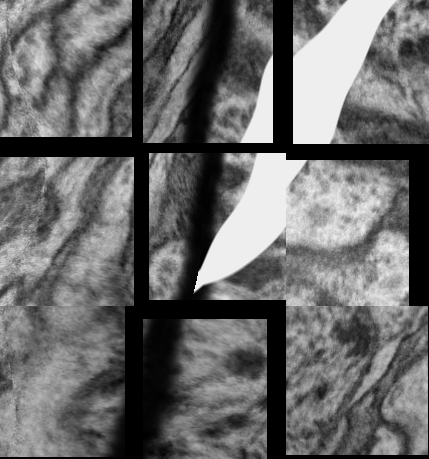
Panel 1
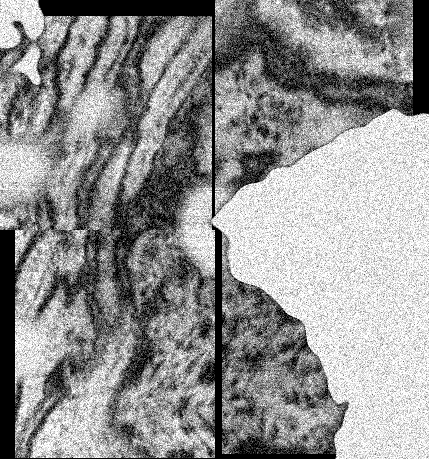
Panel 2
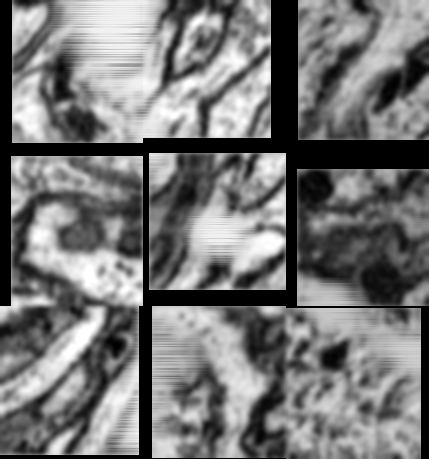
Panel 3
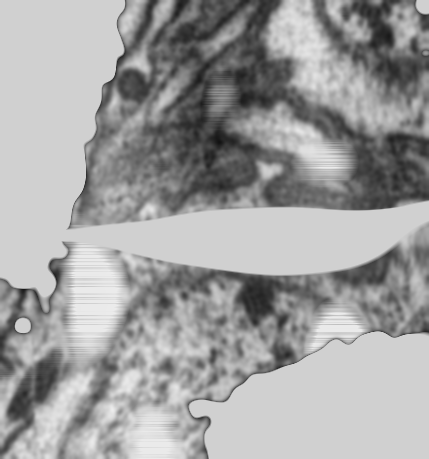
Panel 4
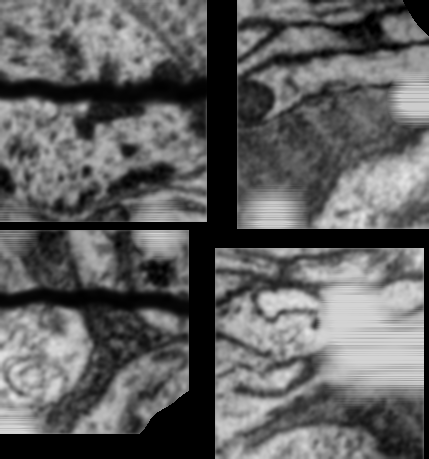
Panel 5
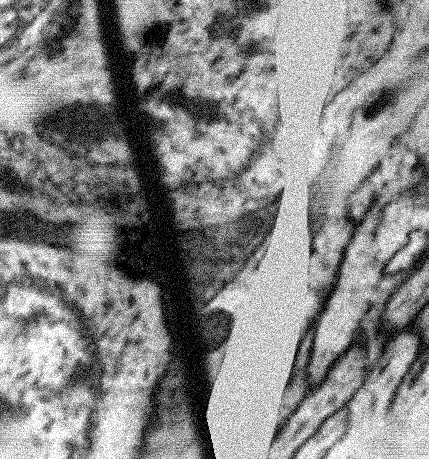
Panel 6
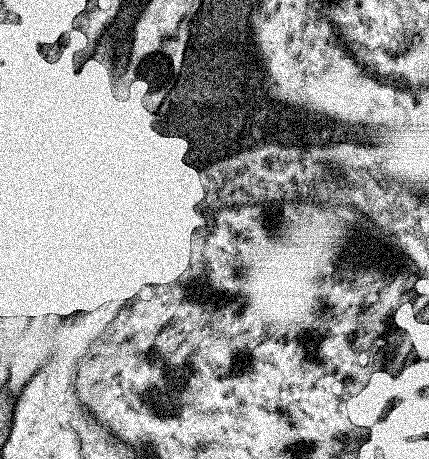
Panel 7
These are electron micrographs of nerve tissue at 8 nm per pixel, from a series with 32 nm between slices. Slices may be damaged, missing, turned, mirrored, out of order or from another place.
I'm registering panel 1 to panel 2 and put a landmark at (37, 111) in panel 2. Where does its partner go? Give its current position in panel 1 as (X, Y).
(29, 69)

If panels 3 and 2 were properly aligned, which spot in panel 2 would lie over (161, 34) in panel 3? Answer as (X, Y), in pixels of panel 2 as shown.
(66, 111)

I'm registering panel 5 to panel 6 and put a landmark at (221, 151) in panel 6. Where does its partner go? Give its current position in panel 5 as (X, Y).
(94, 8)

